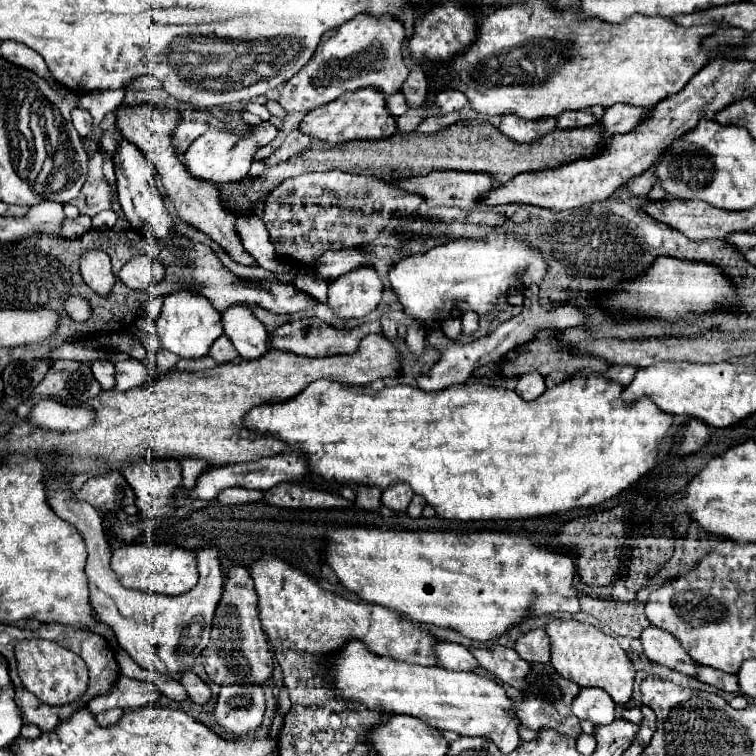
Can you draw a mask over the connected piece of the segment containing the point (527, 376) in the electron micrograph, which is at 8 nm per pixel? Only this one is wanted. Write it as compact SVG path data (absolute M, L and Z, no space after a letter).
M533 369L533 371L527 371L527 373L523 373L523 375L519 377L517 387L515 387L515 393L517 393L521 399L525 399L525 401L533 401L533 399L537 399L539 395L543 395L545 389L547 389L547 387L545 387L545 379Z

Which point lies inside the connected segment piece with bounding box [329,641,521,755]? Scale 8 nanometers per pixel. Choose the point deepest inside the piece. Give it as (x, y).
(465, 703)

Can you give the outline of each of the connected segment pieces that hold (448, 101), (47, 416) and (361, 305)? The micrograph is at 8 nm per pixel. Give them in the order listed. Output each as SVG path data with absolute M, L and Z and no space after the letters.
M441 91L441 93L435 95L435 105L439 109L437 117L443 117L447 113L455 113L461 107L465 107L467 105L467 99L463 99L459 95L459 91Z
M39 401L31 411L31 425L41 429L55 429L55 431L79 431L91 425L91 409L85 407L67 407L55 401Z
M355 269L329 283L327 301L339 319L359 319L369 315L383 295L383 283L375 269Z

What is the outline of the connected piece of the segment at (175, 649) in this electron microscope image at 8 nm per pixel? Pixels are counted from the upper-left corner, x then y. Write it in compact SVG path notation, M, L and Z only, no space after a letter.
M49 475L45 483L47 501L53 511L75 525L85 539L87 545L87 581L89 581L89 605L95 617L107 623L117 637L117 643L145 669L167 673L173 679L179 679L185 671L195 665L195 659L209 643L209 633L213 625L215 609L223 595L223 575L219 567L219 553L215 547L205 547L197 551L197 565L199 565L199 583L195 589L175 595L163 597L155 593L143 593L135 589L127 589L119 583L117 575L109 569L109 541L105 535L103 519L91 503L75 499L75 491L71 491L71 475Z

